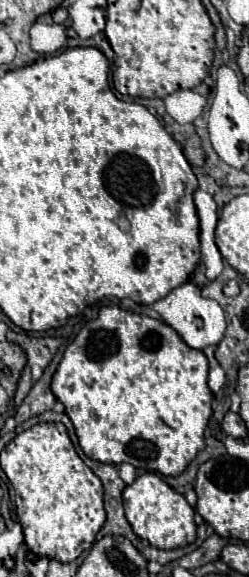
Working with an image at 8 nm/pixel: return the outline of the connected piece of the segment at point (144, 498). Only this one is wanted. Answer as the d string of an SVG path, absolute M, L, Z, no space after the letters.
M146 472L138 476L130 486L126 486L124 494L124 510L132 530L148 540L152 546L162 550L182 548L196 540L196 524L194 524L194 508L186 502L182 494L172 490L158 474Z

